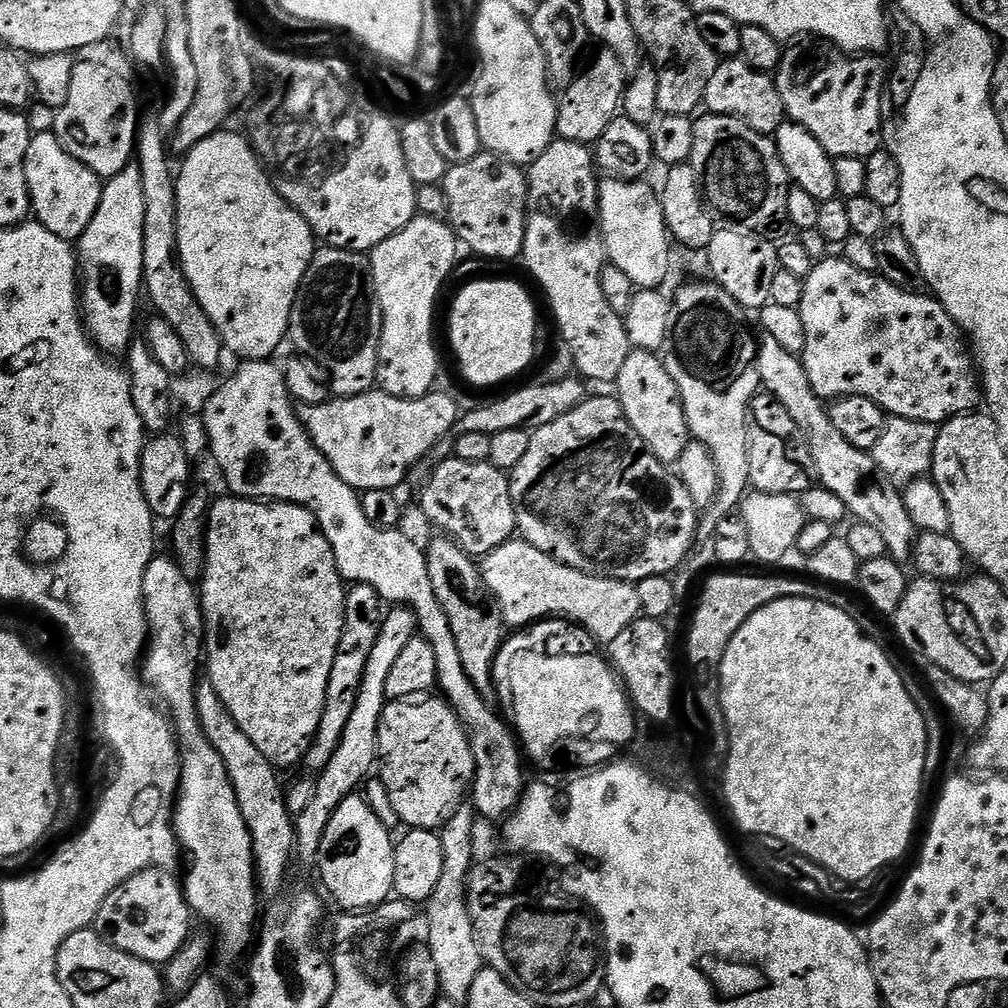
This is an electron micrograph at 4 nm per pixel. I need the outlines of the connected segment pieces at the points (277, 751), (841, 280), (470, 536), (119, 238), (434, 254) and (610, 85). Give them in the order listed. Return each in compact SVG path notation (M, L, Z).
M224 494L217 499L208 510L208 547L204 549L204 575L198 581L200 593L200 609L204 612L204 643L203 651L206 653L206 672L208 668L207 683L218 690L218 698L226 702L226 710L234 714L234 722L242 726L242 734L266 754L271 764L277 769L284 770L291 764L299 765L308 747L313 734L318 730L318 722L322 722L322 710L326 702L326 682L330 682L330 666L334 666L334 654L338 654L338 642L342 638L344 625L344 594L346 581L341 576L334 550L330 542L320 531L315 516L300 504L285 504L283 502L261 502L258 500L245 500L239 496Z
M825 258L811 265L812 273L807 273L804 276L804 293L799 307L802 326L806 326L806 346L802 353L802 359L806 374L810 378L810 386L814 389L816 395L825 402L831 402L842 396L870 398L874 402L878 402L878 406L882 406L889 417L901 416L907 420L917 420L937 426L954 416L962 416L977 411L979 404L976 403L979 400L981 403L982 400L982 384L978 379L978 372L974 367L969 345L966 343L964 333L952 321L952 315L940 305L940 301L928 294L919 296L921 293L916 290L894 286L885 276L858 270L858 266L850 266L850 262L846 259L832 259Z
M449 458L449 460L442 461L433 472L430 472L424 486L424 493L420 496L420 508L424 511L425 518L434 527L440 528L436 530L455 540L460 549L468 553L469 556L482 558L517 535L518 529L514 514L514 502L510 494L509 473L501 472L493 464L462 462L455 458Z
M134 162L127 164L117 176L109 176L103 181L100 189L100 201L98 202L98 210L94 214L94 218L90 218L90 226L86 226L86 230L81 234L78 241L78 272L82 279L78 284L78 295L80 298L80 310L84 321L85 329L92 338L93 344L100 349L101 352L109 357L123 357L129 346L132 345L134 333L132 327L136 324L136 307L140 304L140 296L142 300L142 285L144 282L144 267L142 266L142 238L144 237L144 223L146 222L146 198L142 198L142 174L140 167Z
M417 215L405 228L372 249L370 267L382 321L380 361L376 371L379 391L413 400L437 387L440 356L432 341L432 315L444 279L456 264L456 233L443 220Z
M603 55L594 57L592 65L585 72L583 69L569 88L563 89L562 99L556 110L556 134L559 139L595 145L602 138L602 134L606 134L606 126L610 126L610 122L621 111L626 87L626 69L618 57Z

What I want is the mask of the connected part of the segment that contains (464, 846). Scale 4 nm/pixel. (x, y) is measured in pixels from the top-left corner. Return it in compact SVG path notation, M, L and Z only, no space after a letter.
M471 803L461 804L459 810L439 829L442 842L442 878L434 886L434 894L426 901L428 908L428 938L426 945L433 955L435 969L440 979L440 992L443 999L458 1006L467 1005L470 986L474 978L485 967L480 947L474 934L474 922L468 913L468 875L476 856L476 820L478 813Z

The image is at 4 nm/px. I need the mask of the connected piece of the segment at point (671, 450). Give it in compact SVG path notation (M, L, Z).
M641 348L629 351L622 374L618 374L614 395L619 400L630 426L646 442L646 446L662 463L672 466L690 439L684 407L674 378L666 370L664 360L655 352Z

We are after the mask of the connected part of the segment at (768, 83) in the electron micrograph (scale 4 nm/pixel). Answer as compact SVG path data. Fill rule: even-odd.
M724 58L717 63L714 74L706 85L703 107L713 116L733 116L738 118L742 122L746 122L746 126L750 126L750 130L760 132L763 136L772 136L786 122L784 103L778 94L775 79L767 72L754 70L742 58Z

